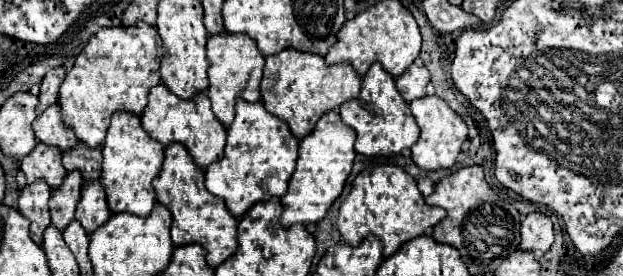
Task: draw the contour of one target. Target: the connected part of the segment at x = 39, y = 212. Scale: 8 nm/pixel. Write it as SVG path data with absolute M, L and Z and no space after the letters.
M36 180L32 184L26 184L20 188L18 208L20 212L30 220L30 236L36 244L42 244L42 234L50 226L50 186L46 180Z

